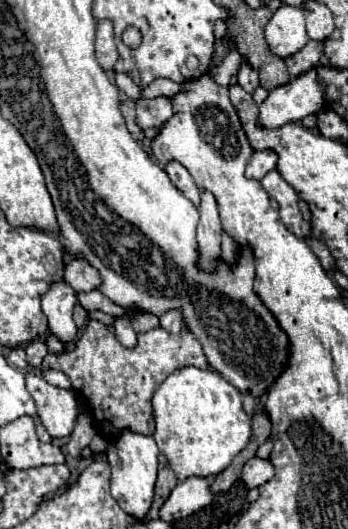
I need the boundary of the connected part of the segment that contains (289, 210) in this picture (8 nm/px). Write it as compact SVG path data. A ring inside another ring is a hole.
M272 169L270 173L266 173L260 179L260 185L264 187L264 191L274 197L280 205L280 217L284 221L284 225L300 239L310 235L310 223L302 219L300 209L298 209L298 195L296 191L282 179L282 175Z

